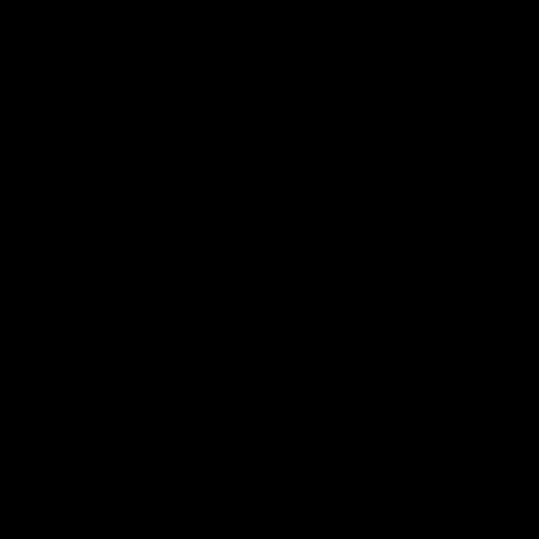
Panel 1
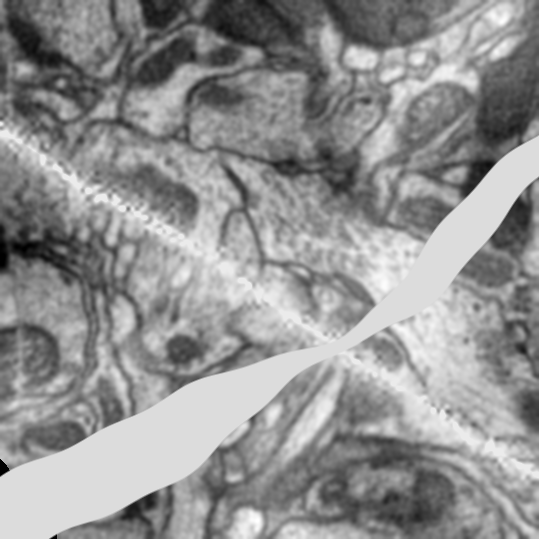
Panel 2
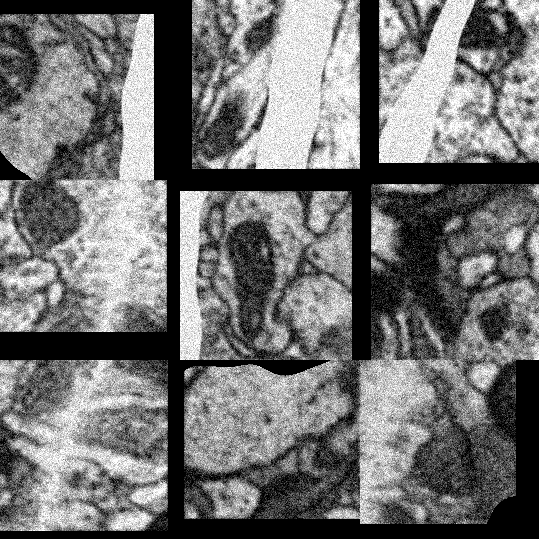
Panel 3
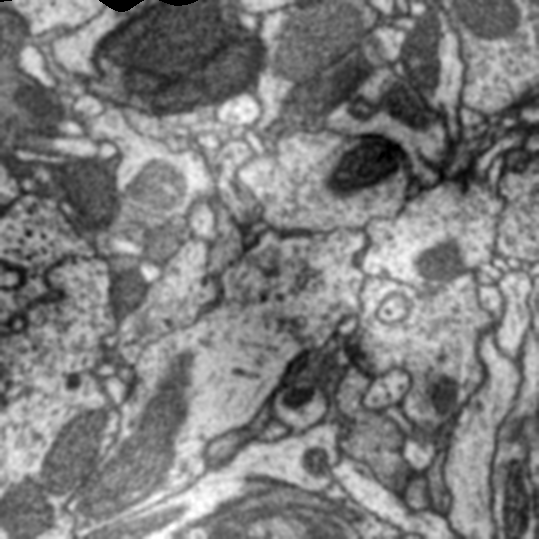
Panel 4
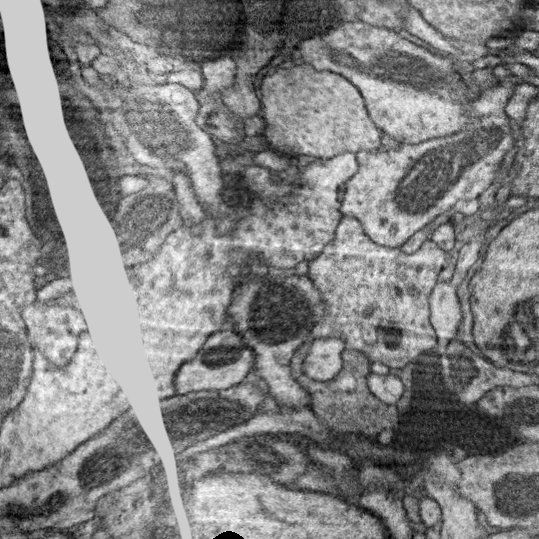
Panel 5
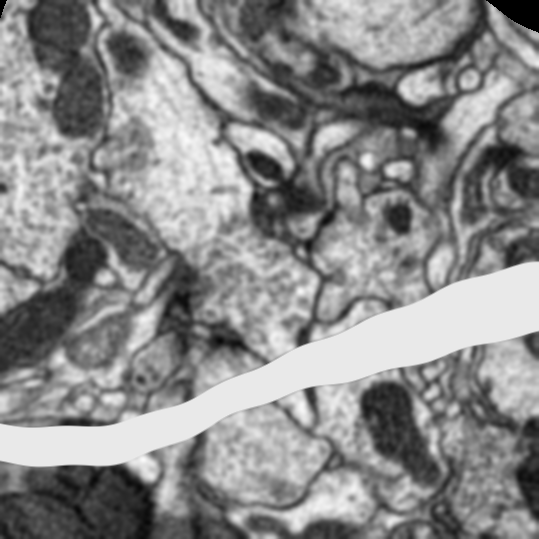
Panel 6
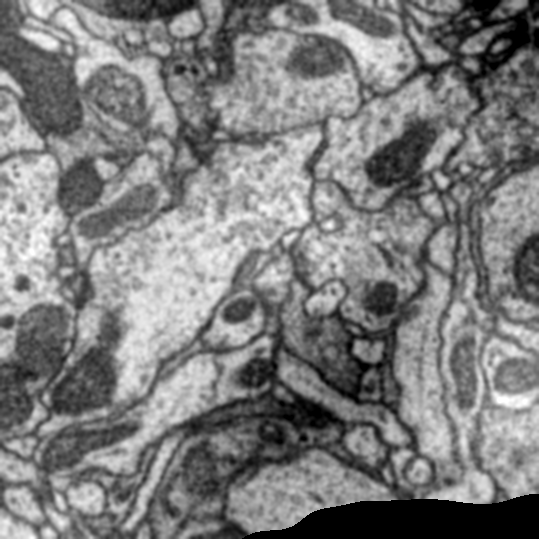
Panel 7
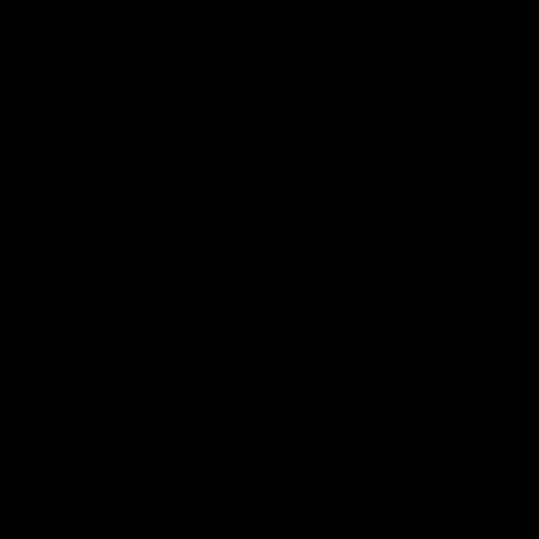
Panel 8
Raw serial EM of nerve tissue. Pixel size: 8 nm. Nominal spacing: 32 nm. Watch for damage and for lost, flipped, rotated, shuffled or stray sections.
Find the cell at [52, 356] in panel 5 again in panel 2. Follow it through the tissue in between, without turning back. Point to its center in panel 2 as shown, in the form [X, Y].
[516, 336]

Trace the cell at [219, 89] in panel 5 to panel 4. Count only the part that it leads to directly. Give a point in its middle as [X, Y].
[241, 109]

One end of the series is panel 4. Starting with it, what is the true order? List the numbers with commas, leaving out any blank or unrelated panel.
4, 7, 2, 6, 3, 5

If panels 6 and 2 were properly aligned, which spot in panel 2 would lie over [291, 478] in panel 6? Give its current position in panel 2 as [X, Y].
[211, 107]

